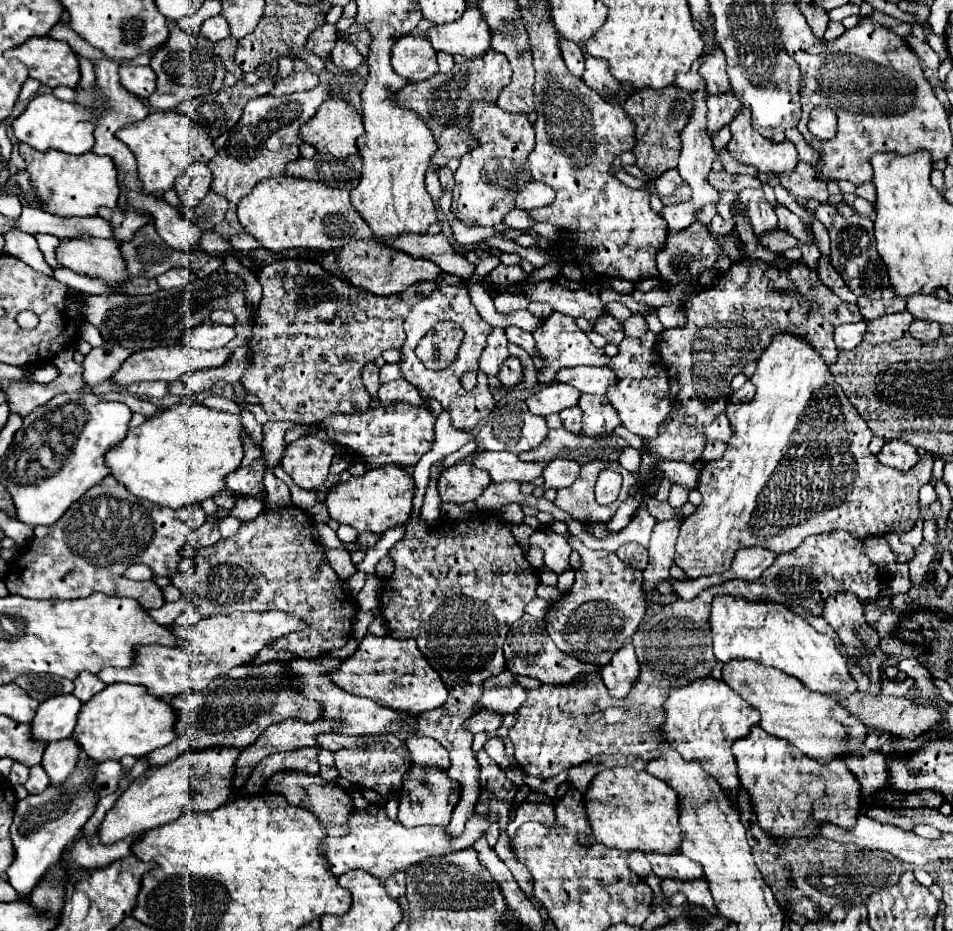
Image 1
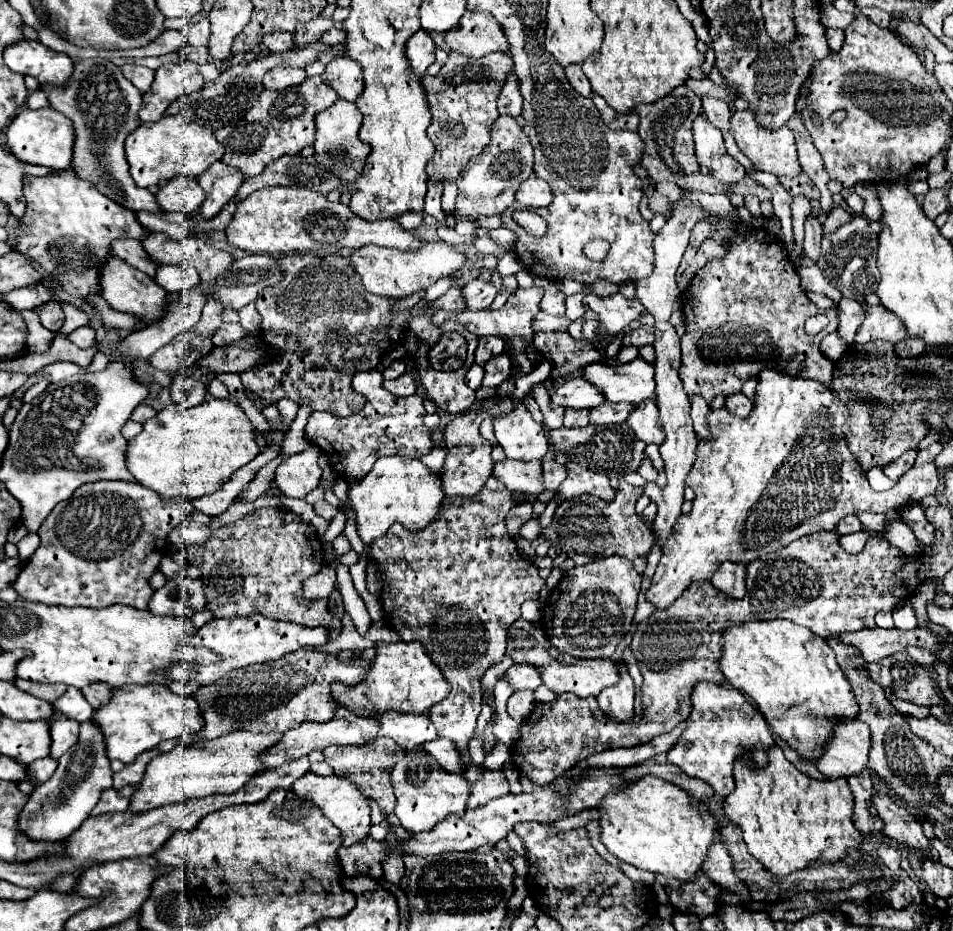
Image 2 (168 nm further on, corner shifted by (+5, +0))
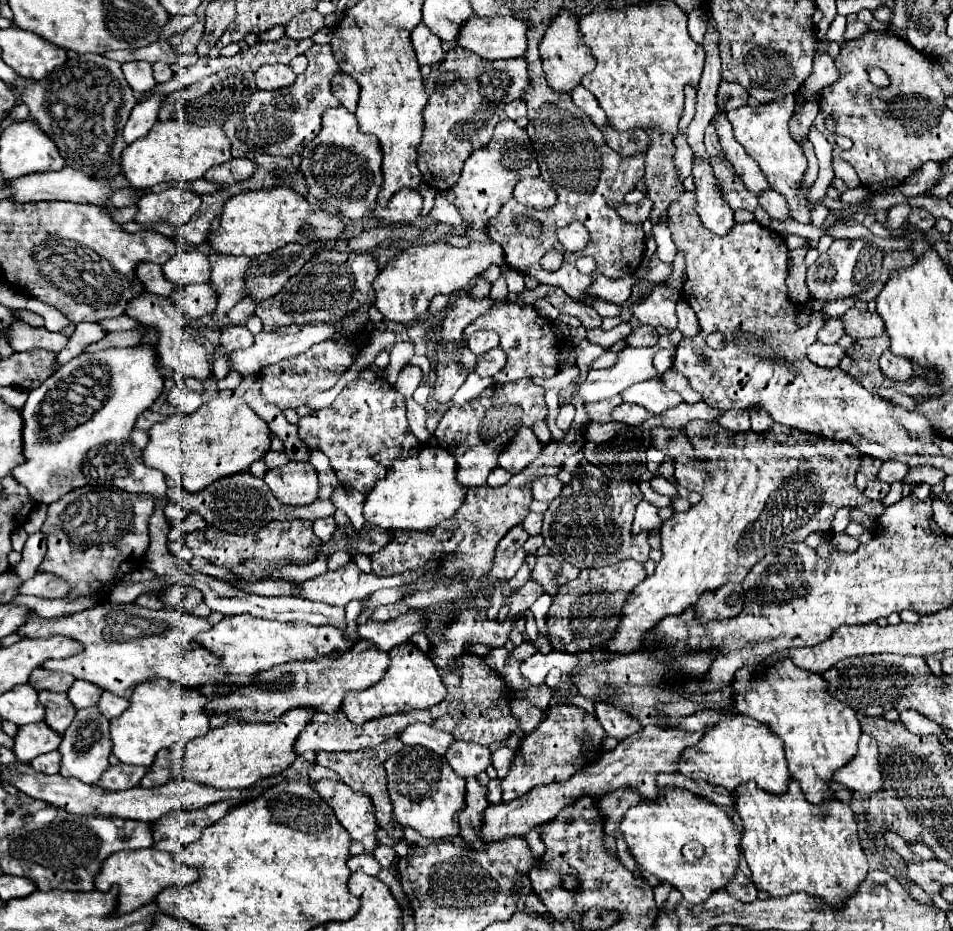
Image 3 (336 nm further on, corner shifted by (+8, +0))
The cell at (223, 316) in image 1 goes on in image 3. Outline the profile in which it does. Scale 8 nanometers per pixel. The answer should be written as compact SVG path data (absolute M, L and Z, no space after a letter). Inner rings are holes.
M244 298L244 300L240 300L240 302L228 312L228 318L230 318L234 324L238 324L238 322L246 320L250 314L254 314L256 306L258 306L256 300L252 300L252 298Z

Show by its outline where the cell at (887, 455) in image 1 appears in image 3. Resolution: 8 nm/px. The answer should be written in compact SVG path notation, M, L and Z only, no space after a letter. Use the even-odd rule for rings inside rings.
M884 462L880 472L878 472L878 480L880 482L886 482L886 484L894 484L894 482L902 482L902 478L906 476L908 472L908 466L902 464L902 462Z

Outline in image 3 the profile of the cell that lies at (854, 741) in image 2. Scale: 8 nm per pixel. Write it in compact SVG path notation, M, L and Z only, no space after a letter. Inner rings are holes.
M868 734L860 736L858 754L834 774L834 780L844 784L850 792L872 796L882 792L882 772L878 762L878 744Z

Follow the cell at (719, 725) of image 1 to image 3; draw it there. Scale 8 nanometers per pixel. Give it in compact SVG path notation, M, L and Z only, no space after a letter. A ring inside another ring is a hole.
M736 714L732 718L722 716L720 722L710 728L694 748L688 748L682 754L678 768L680 774L690 780L704 780L708 784L724 786L728 790L734 790L740 784L752 780L770 794L784 794L792 778L786 766L782 740L772 734L762 722L756 722L754 718L742 714Z

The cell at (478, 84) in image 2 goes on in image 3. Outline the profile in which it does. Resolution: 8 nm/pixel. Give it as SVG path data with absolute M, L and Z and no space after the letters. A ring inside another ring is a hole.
M460 46L446 52L444 62L432 68L424 78L424 90L428 104L424 108L424 132L418 144L418 170L422 172L424 184L436 190L450 190L466 158L490 142L494 126L504 120L504 104L522 100L524 90L530 84L526 60L486 60Z

